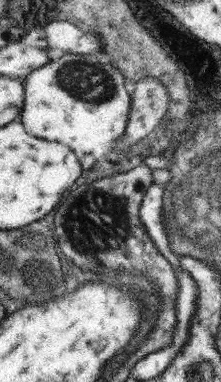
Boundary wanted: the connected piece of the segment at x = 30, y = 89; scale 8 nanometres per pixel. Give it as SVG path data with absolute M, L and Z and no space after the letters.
M102 52L96 56L64 54L58 60L50 60L40 70L34 70L22 82L26 100L18 120L30 134L70 146L74 154L92 154L98 162L102 162L104 156L116 148L116 140L126 134L134 104L132 88L124 74L110 64Z

